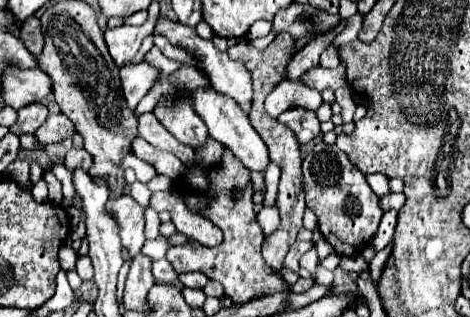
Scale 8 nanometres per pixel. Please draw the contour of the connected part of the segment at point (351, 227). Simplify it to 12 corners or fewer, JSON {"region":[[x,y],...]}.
{"region":[[337,146],[303,158],[305,202],[339,256],[361,254],[383,216]]}

